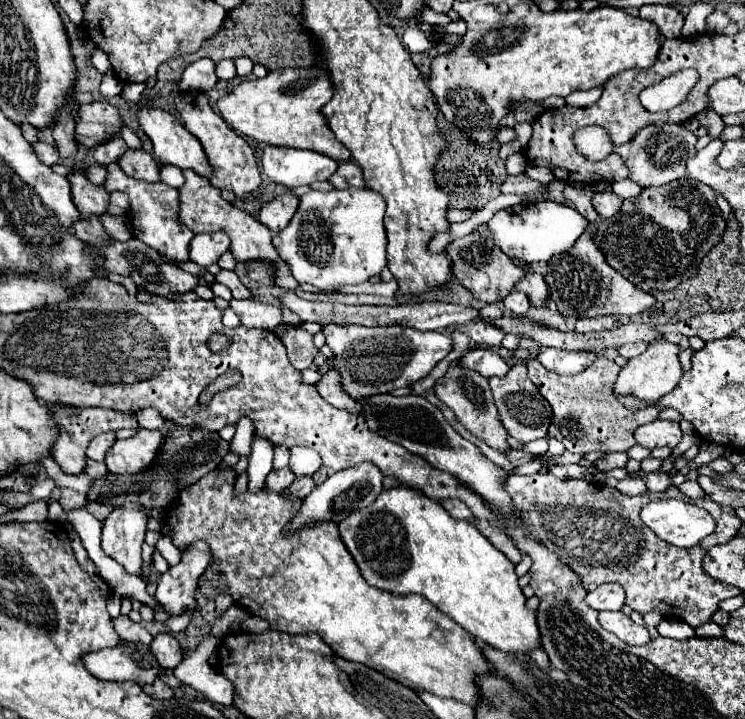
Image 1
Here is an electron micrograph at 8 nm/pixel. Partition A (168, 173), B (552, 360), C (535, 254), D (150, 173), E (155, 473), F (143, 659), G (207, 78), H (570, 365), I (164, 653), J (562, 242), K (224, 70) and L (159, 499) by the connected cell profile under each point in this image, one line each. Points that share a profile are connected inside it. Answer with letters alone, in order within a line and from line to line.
A
B H
C J
D
E L
F
G
I
K

